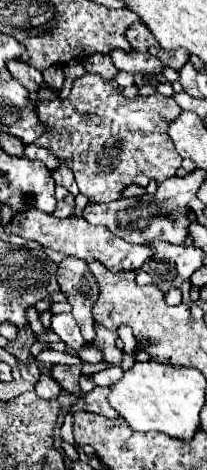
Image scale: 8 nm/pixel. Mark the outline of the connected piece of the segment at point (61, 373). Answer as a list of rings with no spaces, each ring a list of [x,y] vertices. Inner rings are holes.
[[[53,366],[53,372],[51,376],[63,386],[63,390],[71,392],[71,394],[77,394],[77,396],[83,396],[81,394],[81,388],[79,388],[79,372],[81,368],[79,366]]]

